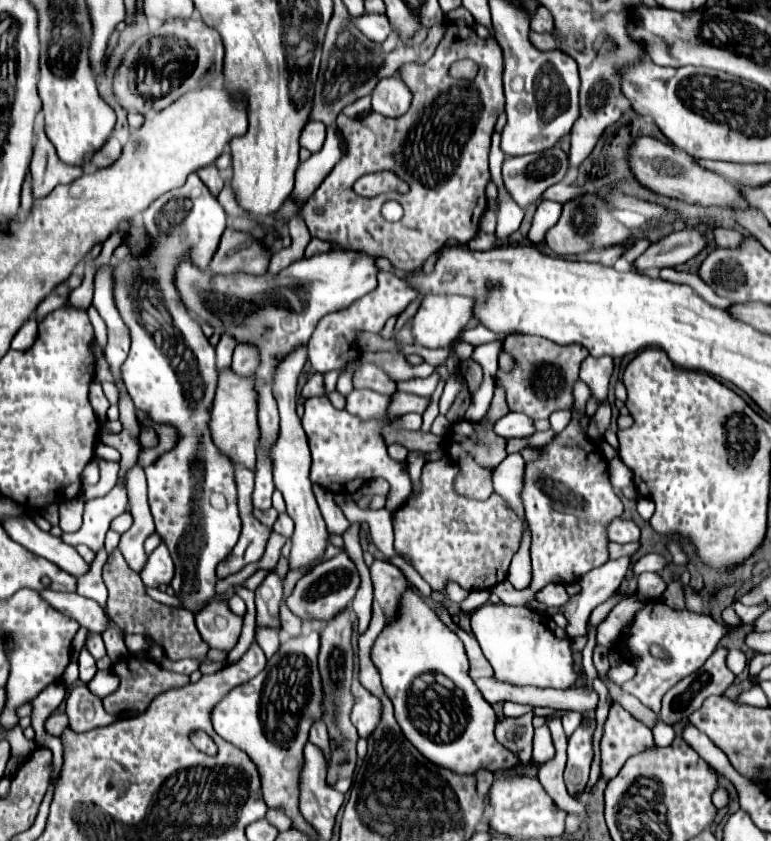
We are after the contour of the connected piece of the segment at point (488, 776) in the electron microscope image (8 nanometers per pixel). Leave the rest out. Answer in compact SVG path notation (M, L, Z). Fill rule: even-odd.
M479 769L479 771L475 771L475 779L477 779L477 793L485 799L487 791L491 787L491 781L493 781L493 773L487 769Z

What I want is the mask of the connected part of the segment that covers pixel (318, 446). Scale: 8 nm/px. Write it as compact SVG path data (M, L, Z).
M395 391L393 399L387 407L387 415L383 419L359 419L347 411L339 411L331 405L327 395L309 397L305 401L305 433L309 437L311 447L311 481L321 487L333 487L335 495L353 495L373 477L383 477L389 481L391 491L387 505L395 511L411 493L411 477L407 471L405 461L395 461L387 453L387 445L383 439L381 429L389 425L393 417L401 417L407 411L425 411L429 399L411 395L405 391Z

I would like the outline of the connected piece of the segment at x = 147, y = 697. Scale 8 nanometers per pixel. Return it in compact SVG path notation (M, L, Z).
M129 655L125 659L119 659L117 663L111 665L111 671L119 677L119 687L117 691L113 691L107 699L103 701L113 701L113 705L119 705L121 711L127 711L127 709L137 709L137 711L145 711L147 705L153 701L155 695L171 689L171 687L183 687L189 683L189 677L187 675L179 675L175 671L167 671L163 669L159 663L155 663L153 659L147 659L147 657L137 657L137 655Z

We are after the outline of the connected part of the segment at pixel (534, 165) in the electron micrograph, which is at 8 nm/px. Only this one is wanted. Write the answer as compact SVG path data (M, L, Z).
M551 147L543 153L533 153L533 155L523 155L523 157L507 157L503 161L501 167L501 175L503 175L503 187L505 191L511 195L511 199L521 207L529 207L531 203L539 203L541 195L545 193L547 187L559 183L565 173L567 173L569 165L567 165L567 153L563 153L557 147Z

